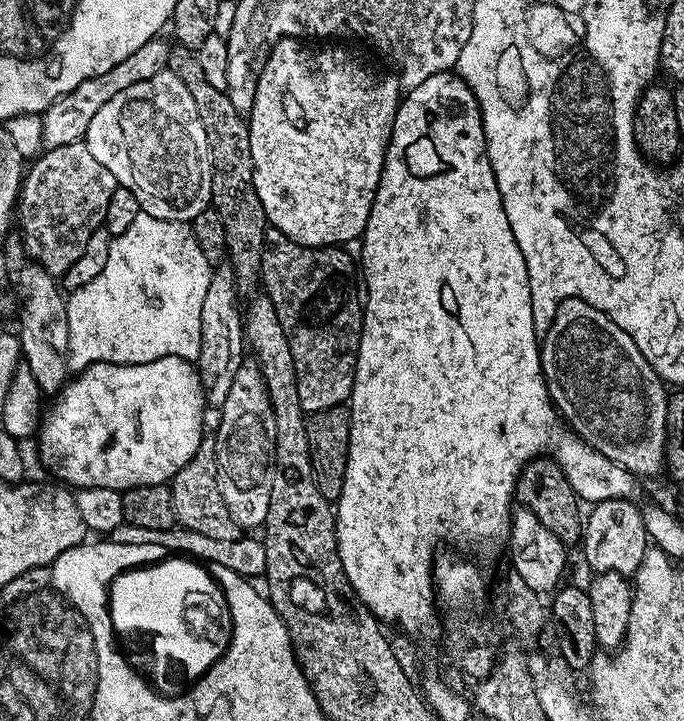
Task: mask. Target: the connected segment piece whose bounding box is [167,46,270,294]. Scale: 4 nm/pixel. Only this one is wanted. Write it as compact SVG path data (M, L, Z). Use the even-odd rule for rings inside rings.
M173 47L167 71L186 82L186 90L190 90L194 106L198 106L198 118L202 118L202 126L206 130L208 153L212 159L211 207L222 218L222 226L226 230L226 260L234 270L236 289L241 294L255 293L261 283L264 232L270 225L262 210L262 202L258 202L258 190L254 190L248 121L238 110L234 110L234 102L230 102L225 89L206 82L206 74L202 74L202 65L193 49Z

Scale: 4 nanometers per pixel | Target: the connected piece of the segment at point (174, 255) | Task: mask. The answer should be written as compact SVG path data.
M143 214L134 218L134 222L127 227L124 233L112 236L110 254L106 254L106 266L102 266L102 274L98 274L98 278L93 278L90 282L86 282L86 286L67 293L69 369L73 373L79 374L92 364L145 364L167 356L177 356L183 360L196 361L202 342L202 301L206 299L206 290L210 287L212 270L213 265L209 264L206 254L202 254L202 246L198 246L198 240L194 238L191 223L179 220L163 220Z

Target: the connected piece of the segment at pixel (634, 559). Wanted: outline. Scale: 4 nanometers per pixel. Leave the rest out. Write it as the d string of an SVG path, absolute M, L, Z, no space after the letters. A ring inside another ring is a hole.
M604 500L591 505L592 513L583 521L584 560L593 573L617 572L627 578L635 577L638 566L644 564L644 555L650 547L650 537L644 525L643 511L630 500Z

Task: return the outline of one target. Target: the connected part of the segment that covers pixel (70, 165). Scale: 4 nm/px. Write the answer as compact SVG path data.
M83 142L49 148L37 155L34 163L20 186L18 236L28 259L60 278L78 262L86 242L90 242L90 234L102 227L117 182Z

